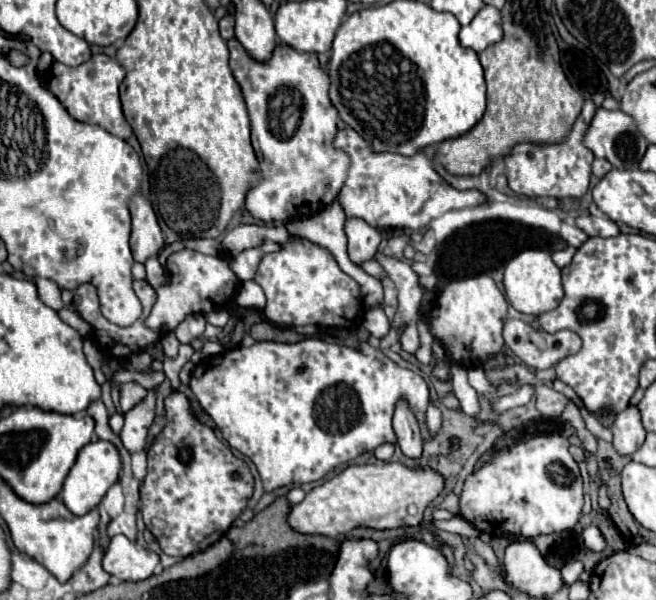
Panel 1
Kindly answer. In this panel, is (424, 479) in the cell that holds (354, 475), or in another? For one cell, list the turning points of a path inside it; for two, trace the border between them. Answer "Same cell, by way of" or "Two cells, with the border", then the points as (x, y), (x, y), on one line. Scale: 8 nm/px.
Same cell, by way of (390, 469)

